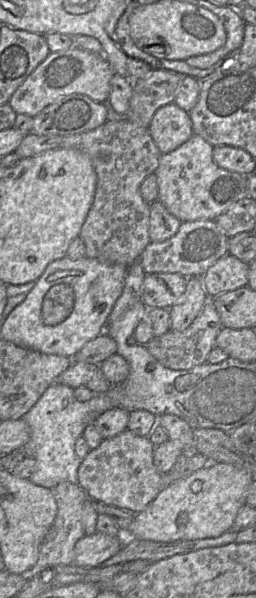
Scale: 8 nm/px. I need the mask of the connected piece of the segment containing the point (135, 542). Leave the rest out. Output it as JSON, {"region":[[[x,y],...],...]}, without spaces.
{"region":[[[230,530],[214,538],[176,542],[155,542],[127,537],[126,543],[122,549],[105,561],[101,566],[124,564],[135,560],[147,560],[151,563],[155,563],[177,554],[185,554],[203,548],[234,543],[236,542],[236,533],[237,532]]]}

